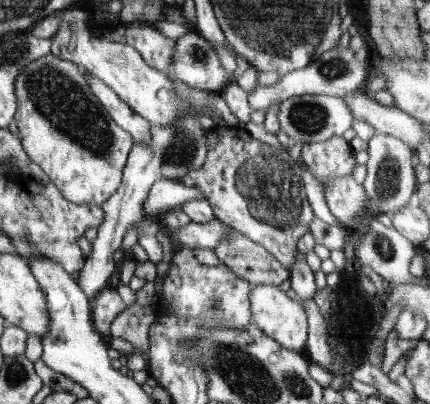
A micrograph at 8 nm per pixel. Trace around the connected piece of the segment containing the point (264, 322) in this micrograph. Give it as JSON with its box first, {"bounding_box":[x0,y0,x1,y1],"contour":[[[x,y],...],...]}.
{"bounding_box":[250,284,308,355],"contour":[[[253,284],[250,290],[250,304],[253,311],[252,322],[262,329],[265,336],[272,337],[284,349],[306,355],[308,323],[305,308],[300,300],[292,300],[274,284]]]}

